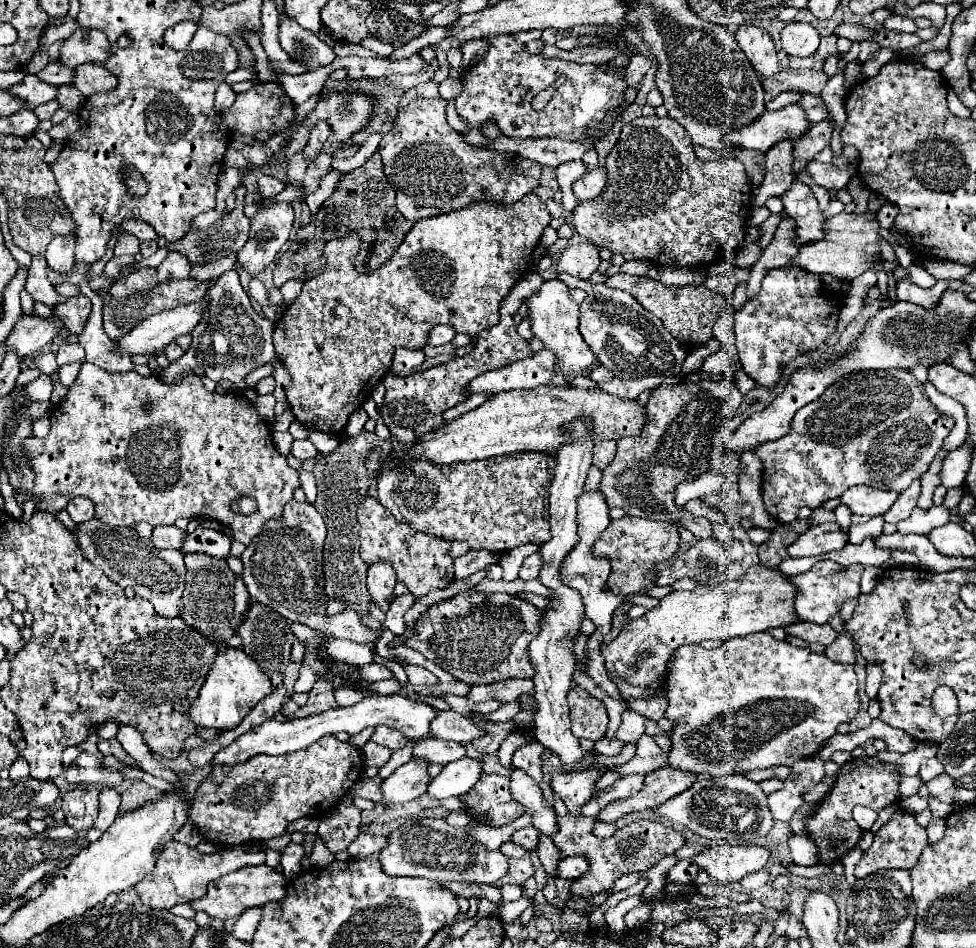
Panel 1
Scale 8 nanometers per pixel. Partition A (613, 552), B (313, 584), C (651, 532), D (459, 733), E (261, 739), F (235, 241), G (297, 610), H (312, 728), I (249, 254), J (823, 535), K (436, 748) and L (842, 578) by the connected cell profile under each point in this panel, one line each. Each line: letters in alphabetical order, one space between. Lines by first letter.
A C
B G
D
E H
F
I
J
K
L

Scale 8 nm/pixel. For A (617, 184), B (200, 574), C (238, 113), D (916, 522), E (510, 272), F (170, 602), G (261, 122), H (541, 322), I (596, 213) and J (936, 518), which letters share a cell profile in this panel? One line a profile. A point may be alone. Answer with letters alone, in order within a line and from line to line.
A I
B
C G
D J
E
F
H

